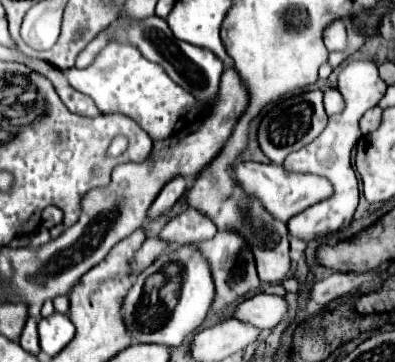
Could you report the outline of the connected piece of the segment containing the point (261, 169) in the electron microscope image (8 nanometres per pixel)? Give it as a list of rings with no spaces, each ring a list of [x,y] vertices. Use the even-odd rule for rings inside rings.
[[[245,161],[245,163],[235,165],[235,173],[237,173],[237,183],[245,189],[245,193],[257,195],[263,207],[275,219],[281,219],[281,221],[289,221],[293,215],[333,195],[333,185],[329,183],[329,179],[321,175],[313,175],[313,173],[285,173],[283,165],[275,165],[275,163],[263,165],[263,163]]]

